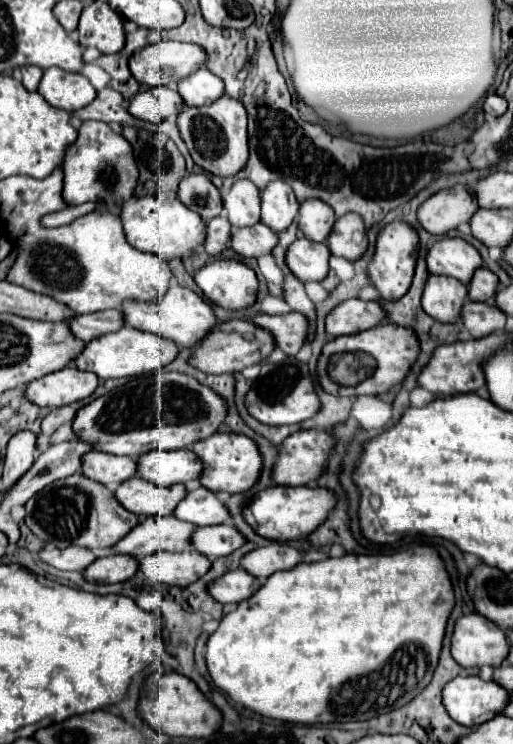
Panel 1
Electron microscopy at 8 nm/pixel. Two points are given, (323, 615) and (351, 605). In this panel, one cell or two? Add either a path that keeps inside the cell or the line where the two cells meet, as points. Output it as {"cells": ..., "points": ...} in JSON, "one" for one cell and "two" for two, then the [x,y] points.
{"cells":"one","points":[[336,615]]}

